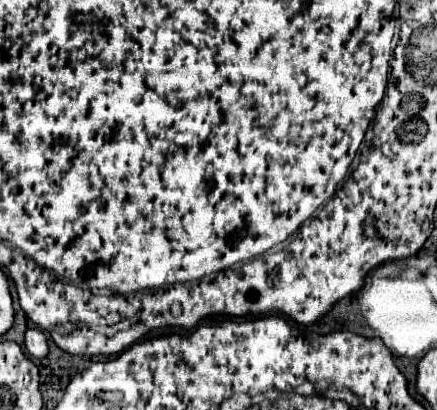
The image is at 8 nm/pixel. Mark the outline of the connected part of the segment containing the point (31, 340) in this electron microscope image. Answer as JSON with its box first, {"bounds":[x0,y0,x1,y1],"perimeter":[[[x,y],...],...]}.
{"bounds":[25,328,47,358],"perimeter":[[[33,328],[33,330],[27,330],[25,332],[25,348],[29,350],[29,354],[33,358],[43,358],[47,356],[47,338],[41,330]]]}

